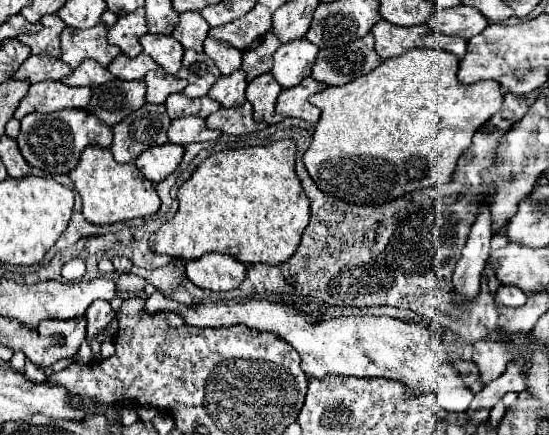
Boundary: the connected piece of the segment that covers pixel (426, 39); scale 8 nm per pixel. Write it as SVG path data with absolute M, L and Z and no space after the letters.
M380 20L374 24L372 34L376 38L376 54L382 60L396 58L408 50L414 48L442 48L458 58L466 54L466 40L458 36L444 36L440 32L432 32L432 28L426 26L394 26L386 20Z

